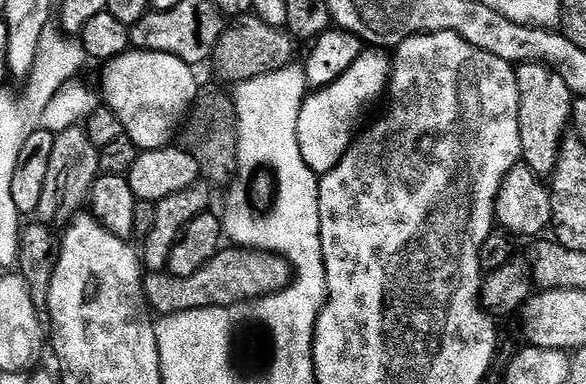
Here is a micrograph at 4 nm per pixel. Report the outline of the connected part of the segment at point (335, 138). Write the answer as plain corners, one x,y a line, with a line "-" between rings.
370,49
367,53
359,52
347,69
336,80
322,88
315,88
311,97
298,109
298,118
292,127
292,137
302,137
302,149
314,149
318,157
326,157
326,153
334,153
334,161
340,163
359,128
358,120
369,101
377,99
388,89
388,74
392,69
392,61
378,49

